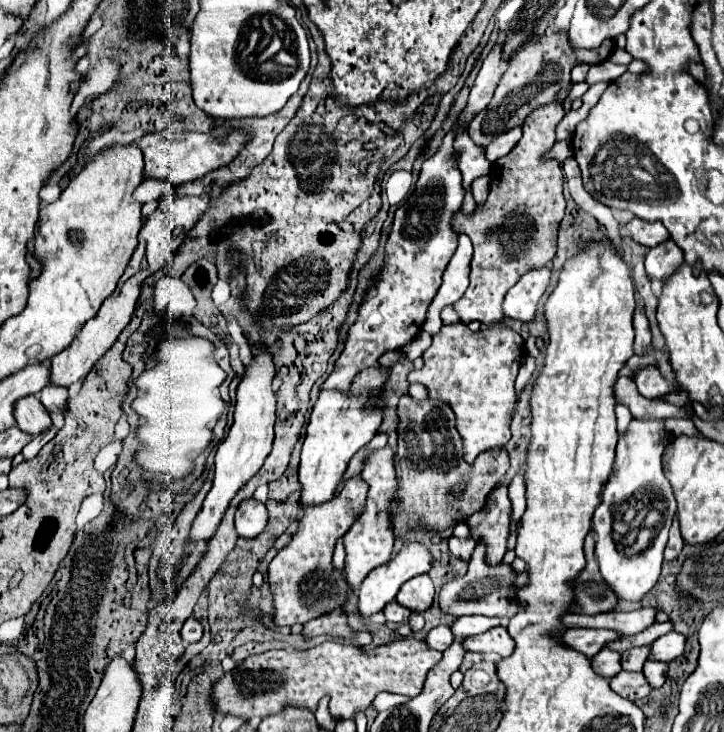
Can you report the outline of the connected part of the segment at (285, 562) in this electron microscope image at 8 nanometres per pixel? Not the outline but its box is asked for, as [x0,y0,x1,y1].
[268,475,368,625]

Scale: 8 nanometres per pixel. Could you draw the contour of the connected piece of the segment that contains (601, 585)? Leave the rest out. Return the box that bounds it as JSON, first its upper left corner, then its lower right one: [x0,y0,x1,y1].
[570,531,618,615]

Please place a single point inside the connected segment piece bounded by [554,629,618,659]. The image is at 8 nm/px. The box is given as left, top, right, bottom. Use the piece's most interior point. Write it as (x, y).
(589, 641)

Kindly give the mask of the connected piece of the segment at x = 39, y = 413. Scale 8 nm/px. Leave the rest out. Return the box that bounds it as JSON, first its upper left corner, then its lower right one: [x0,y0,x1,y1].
[14,395,52,435]

